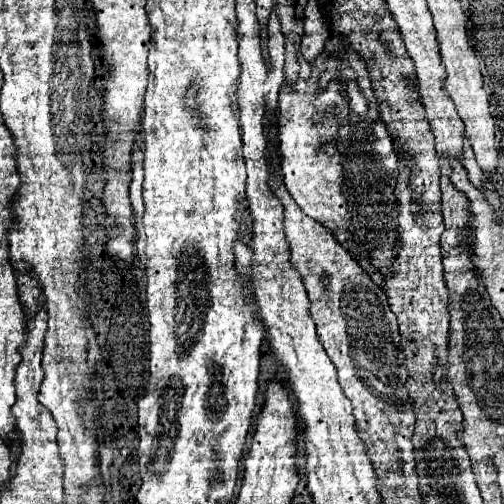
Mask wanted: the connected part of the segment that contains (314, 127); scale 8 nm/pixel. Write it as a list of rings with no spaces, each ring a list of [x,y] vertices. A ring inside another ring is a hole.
[[[323,52],[313,64],[311,64],[311,78],[309,80],[297,80],[297,84],[291,88],[283,88],[279,92],[279,154],[281,154],[281,172],[283,172],[283,182],[297,202],[297,206],[311,216],[313,220],[319,220],[325,228],[333,230],[335,236],[353,236],[349,228],[349,212],[347,212],[347,202],[341,192],[341,156],[333,148],[333,144],[325,142],[331,140],[337,130],[341,128],[341,122],[349,114],[349,106],[339,92],[335,82],[327,86],[325,92],[317,92],[317,82],[319,74],[327,66],[327,54]],[[329,110],[337,110],[335,116],[331,116]]]

